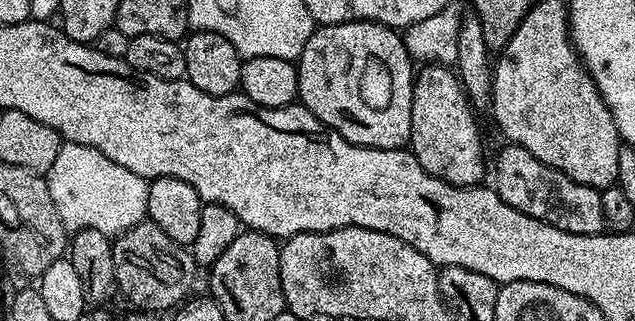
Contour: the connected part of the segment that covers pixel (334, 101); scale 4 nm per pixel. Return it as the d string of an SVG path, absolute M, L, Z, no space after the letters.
M373 20L323 24L315 27L296 63L298 100L302 107L320 118L320 122L333 132L365 148L406 148L409 145L416 68L405 39L395 29L386 28Z

